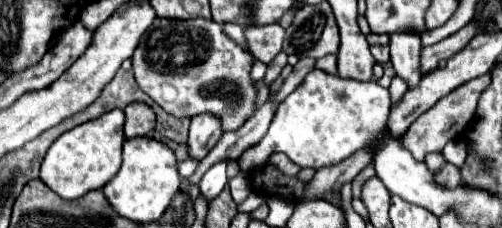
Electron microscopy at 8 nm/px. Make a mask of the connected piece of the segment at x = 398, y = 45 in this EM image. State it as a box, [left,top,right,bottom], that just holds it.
[390,33,422,89]

